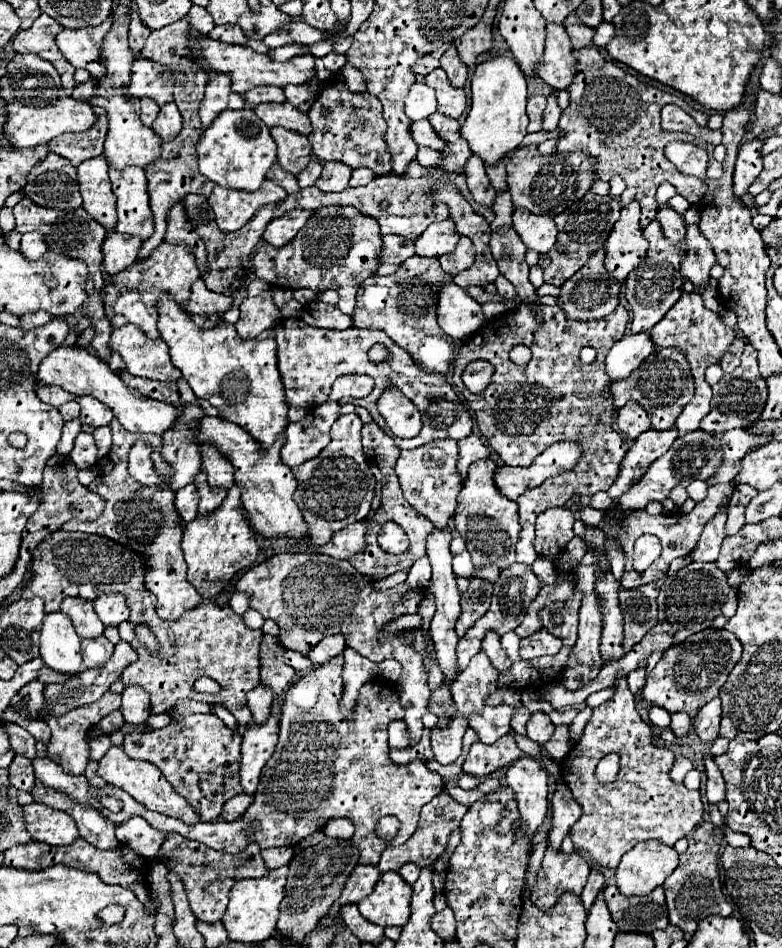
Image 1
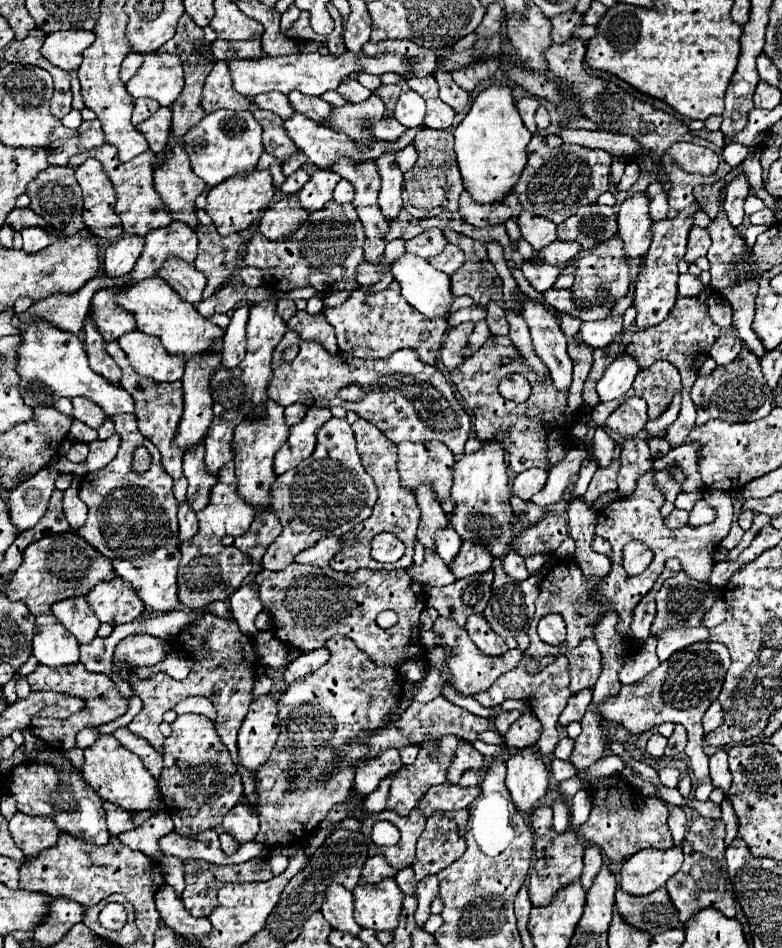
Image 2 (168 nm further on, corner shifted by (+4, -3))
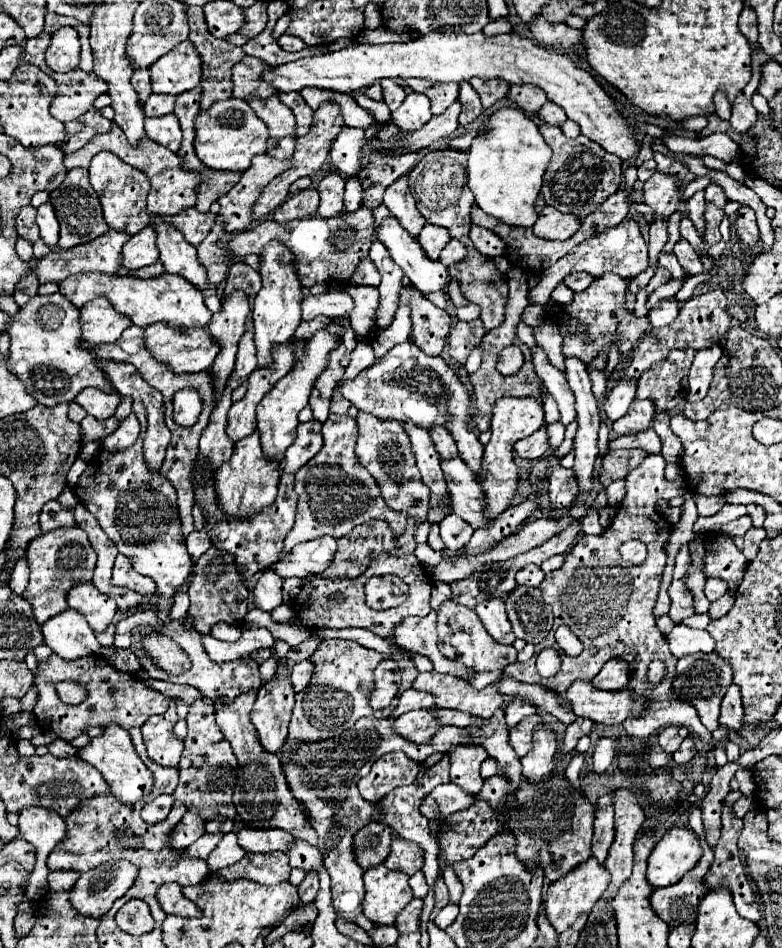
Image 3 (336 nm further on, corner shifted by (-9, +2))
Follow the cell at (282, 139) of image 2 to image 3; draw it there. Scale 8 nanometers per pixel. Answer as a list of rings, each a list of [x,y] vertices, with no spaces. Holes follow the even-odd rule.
[[[276,94],[272,98],[266,98],[266,100],[250,98],[248,104],[258,114],[258,118],[262,118],[266,122],[272,138],[296,136],[294,134],[294,114],[290,114],[288,106],[282,106],[282,102],[278,100]]]

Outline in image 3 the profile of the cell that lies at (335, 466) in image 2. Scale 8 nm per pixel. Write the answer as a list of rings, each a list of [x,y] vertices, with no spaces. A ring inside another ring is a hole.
[[[330,414],[330,418],[322,426],[322,436],[324,436],[324,448],[294,474],[296,478],[294,490],[298,494],[298,514],[294,528],[288,532],[284,540],[284,550],[280,558],[284,558],[300,542],[316,540],[326,534],[342,538],[350,534],[354,526],[364,524],[372,518],[384,520],[386,512],[390,510],[386,506],[386,500],[382,500],[382,492],[378,490],[378,484],[374,482],[372,474],[366,472],[366,468],[358,462],[358,456],[354,454],[354,446],[358,440],[358,422],[350,416]],[[322,464],[338,466],[338,474],[314,474],[312,470]]]

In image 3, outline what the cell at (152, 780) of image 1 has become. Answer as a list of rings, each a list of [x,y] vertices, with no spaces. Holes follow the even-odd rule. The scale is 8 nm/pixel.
[[[108,726],[106,732],[98,738],[92,738],[86,748],[78,752],[82,760],[92,764],[108,782],[110,794],[118,798],[120,802],[140,802],[150,796],[154,788],[154,776],[148,770],[148,766],[138,758],[138,752],[134,750],[134,744],[130,740],[130,734],[122,726]]]

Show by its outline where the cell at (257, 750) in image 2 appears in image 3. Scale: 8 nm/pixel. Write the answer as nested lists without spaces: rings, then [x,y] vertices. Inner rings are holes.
[[[270,680],[258,692],[252,710],[252,724],[266,752],[276,754],[288,736],[288,722],[294,708],[294,688],[290,680]]]

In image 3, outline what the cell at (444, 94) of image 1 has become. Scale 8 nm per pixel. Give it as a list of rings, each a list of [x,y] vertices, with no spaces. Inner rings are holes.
[[[422,78],[406,80],[414,92],[422,92],[432,102],[432,114],[442,114],[450,104],[458,98],[458,84],[456,82],[422,82]]]

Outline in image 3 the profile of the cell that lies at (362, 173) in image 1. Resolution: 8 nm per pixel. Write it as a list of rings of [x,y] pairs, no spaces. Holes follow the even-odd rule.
[[[358,176],[348,178],[346,182],[346,194],[344,194],[344,208],[356,210],[362,204],[362,182],[358,182]]]

